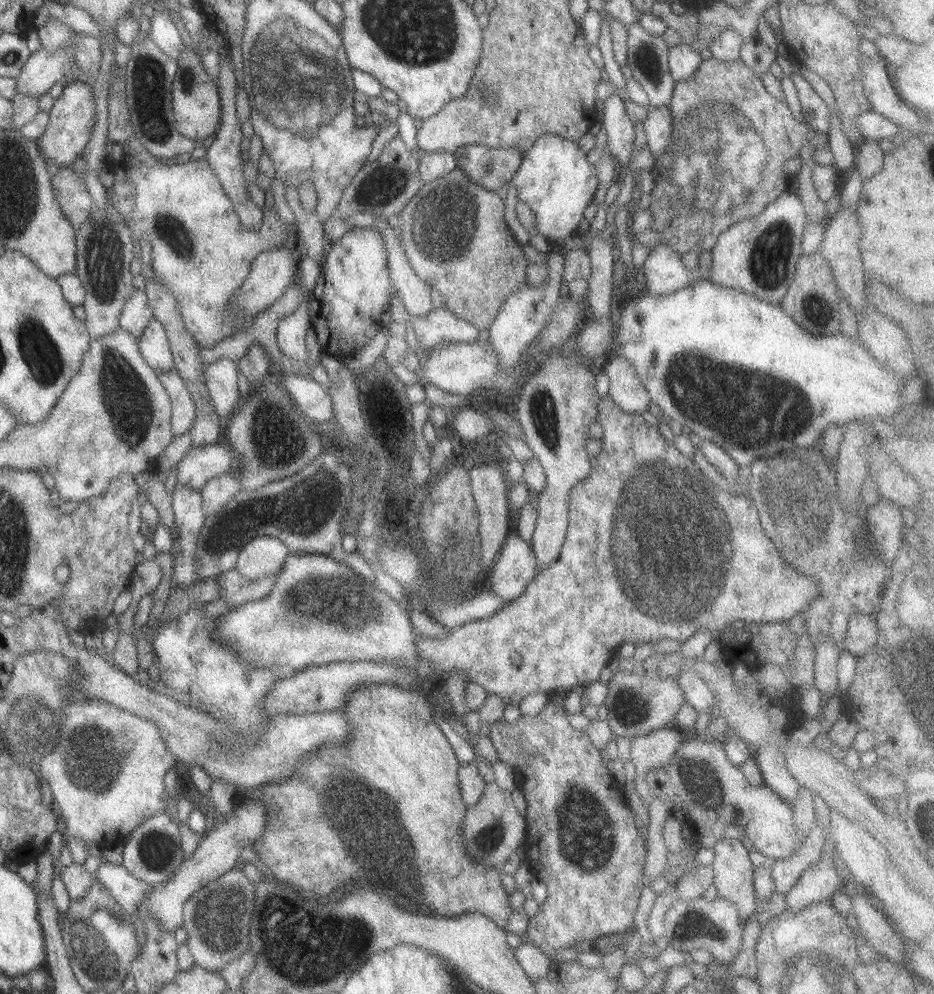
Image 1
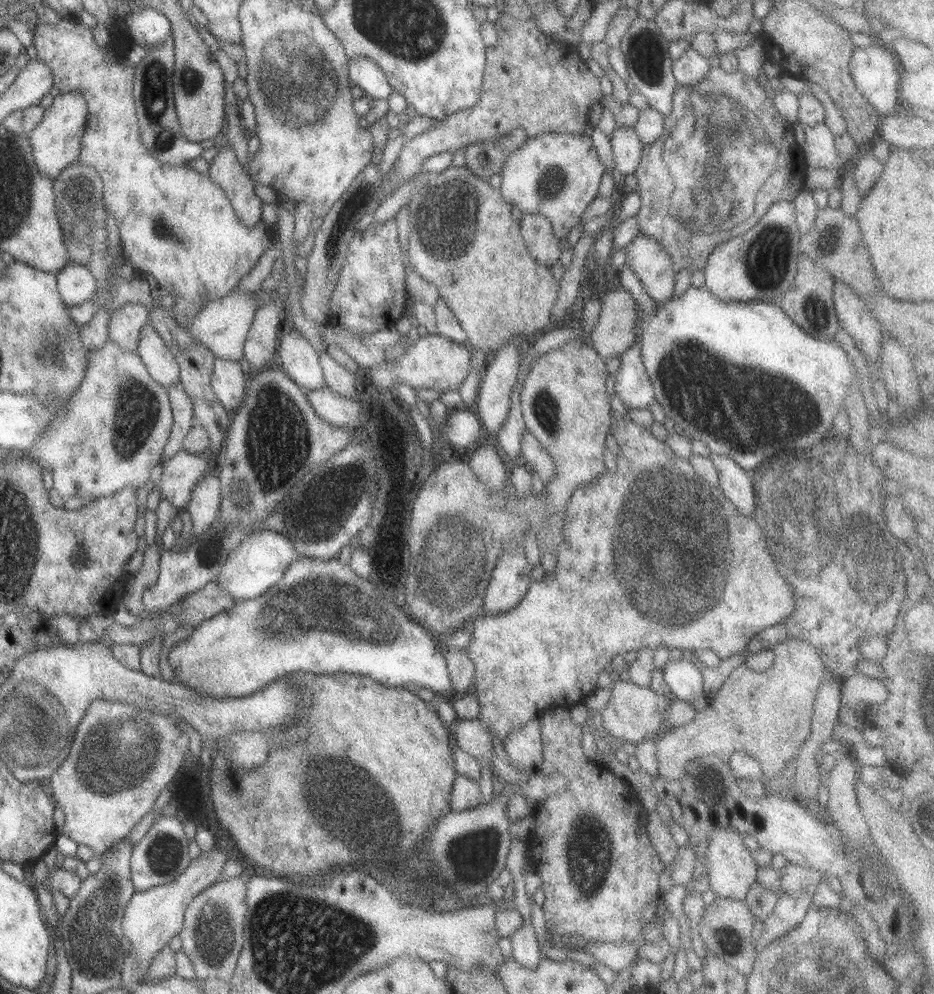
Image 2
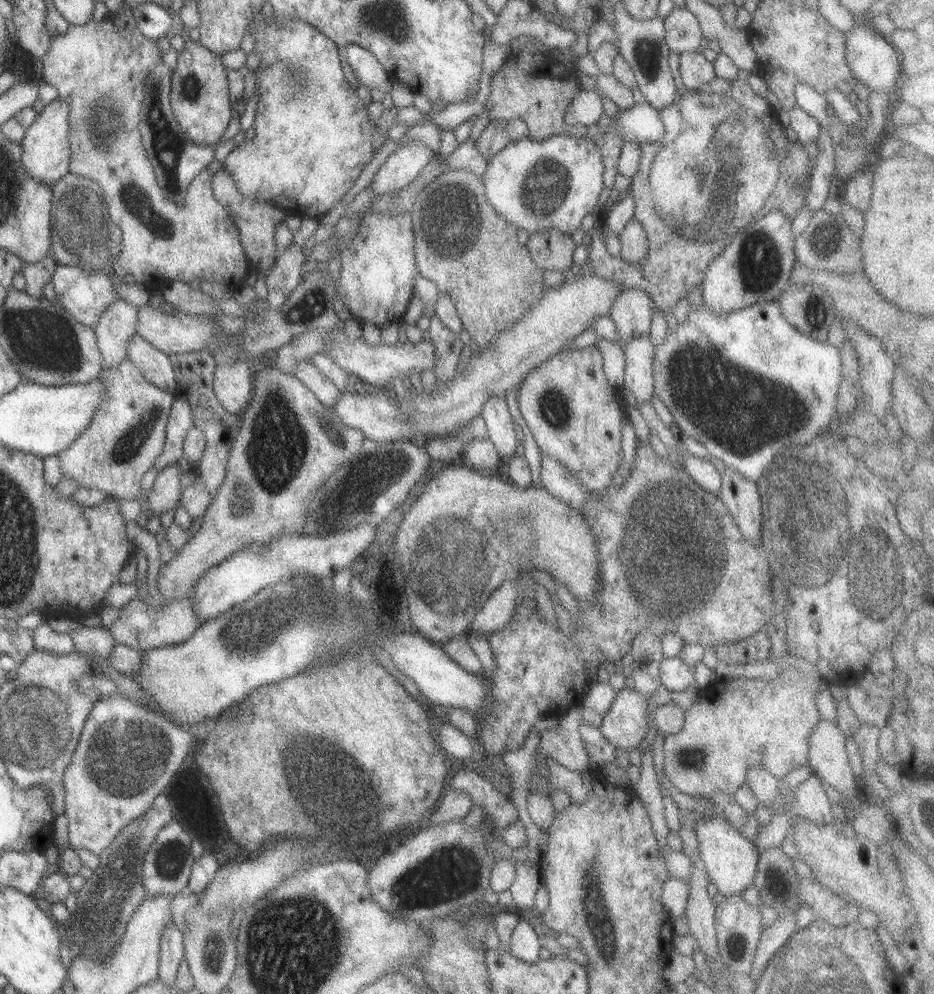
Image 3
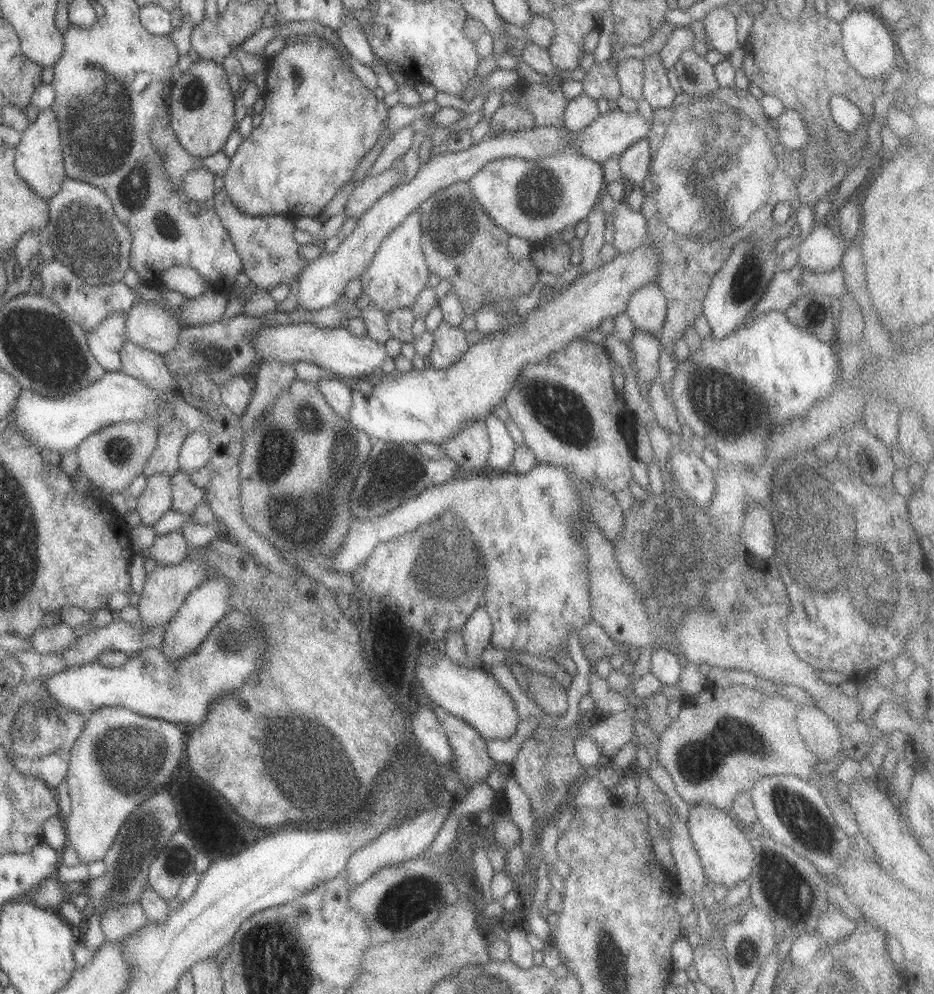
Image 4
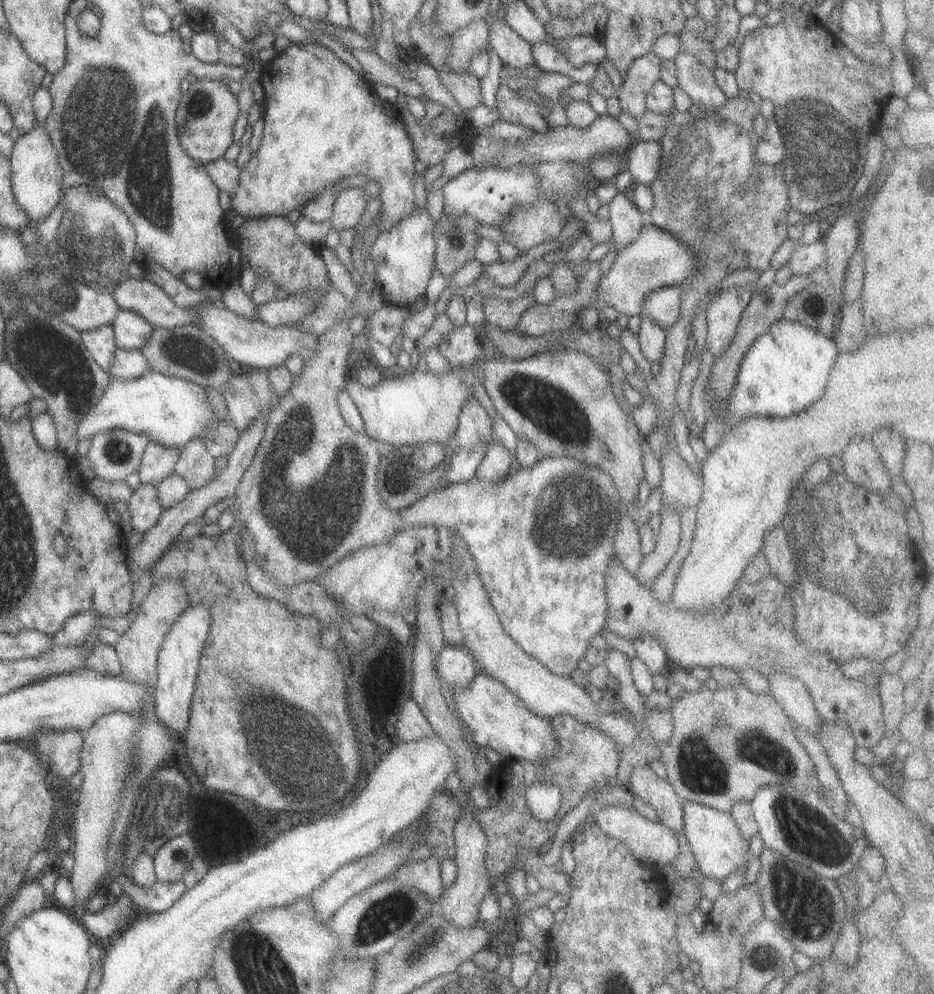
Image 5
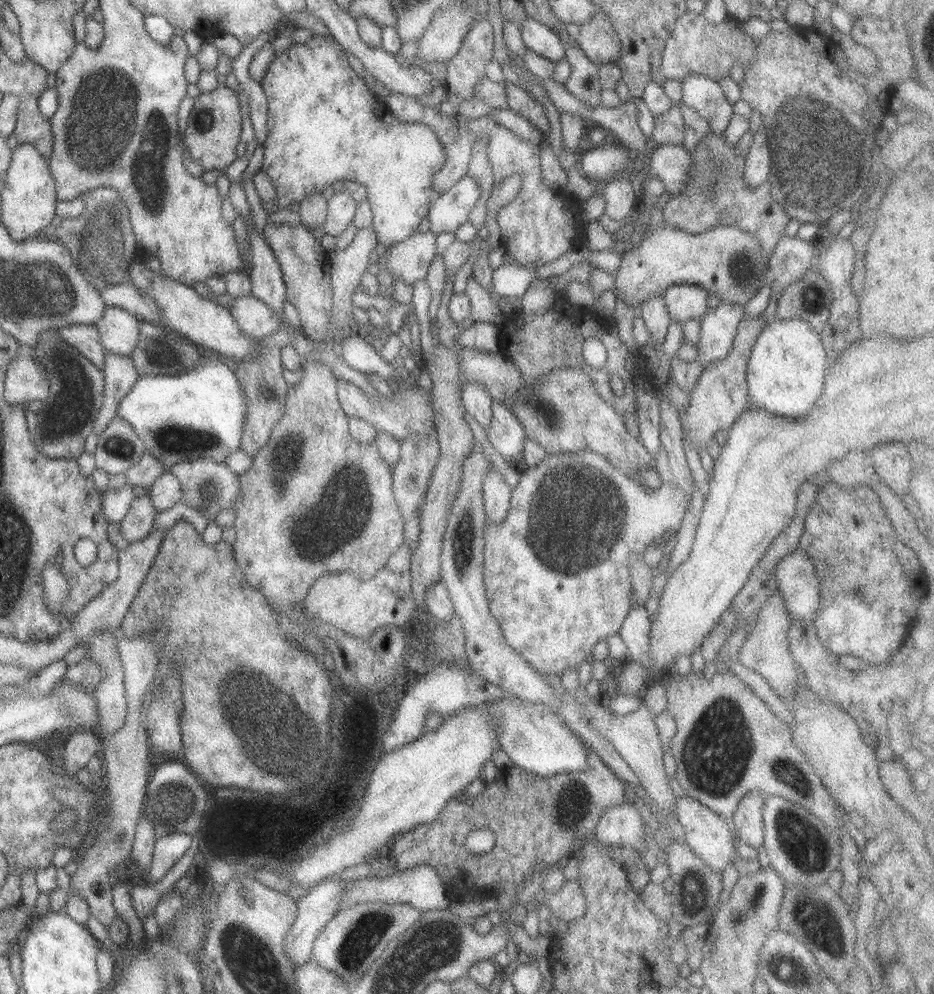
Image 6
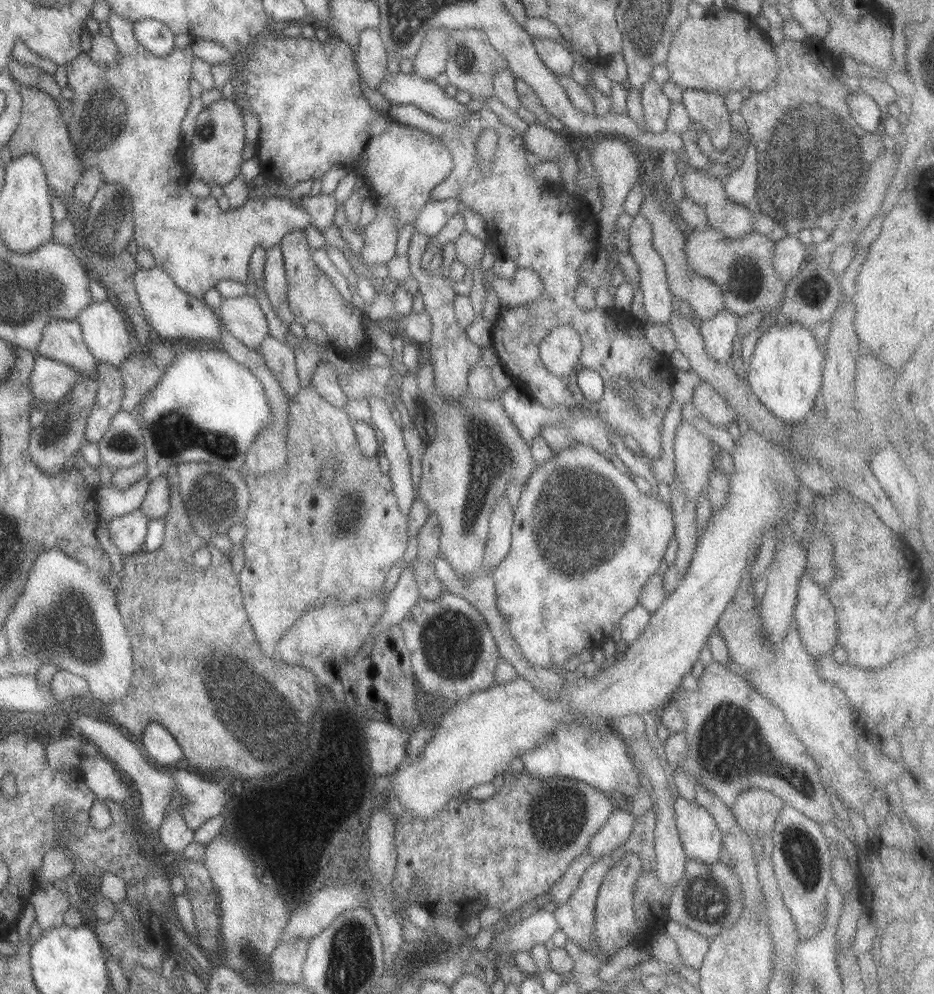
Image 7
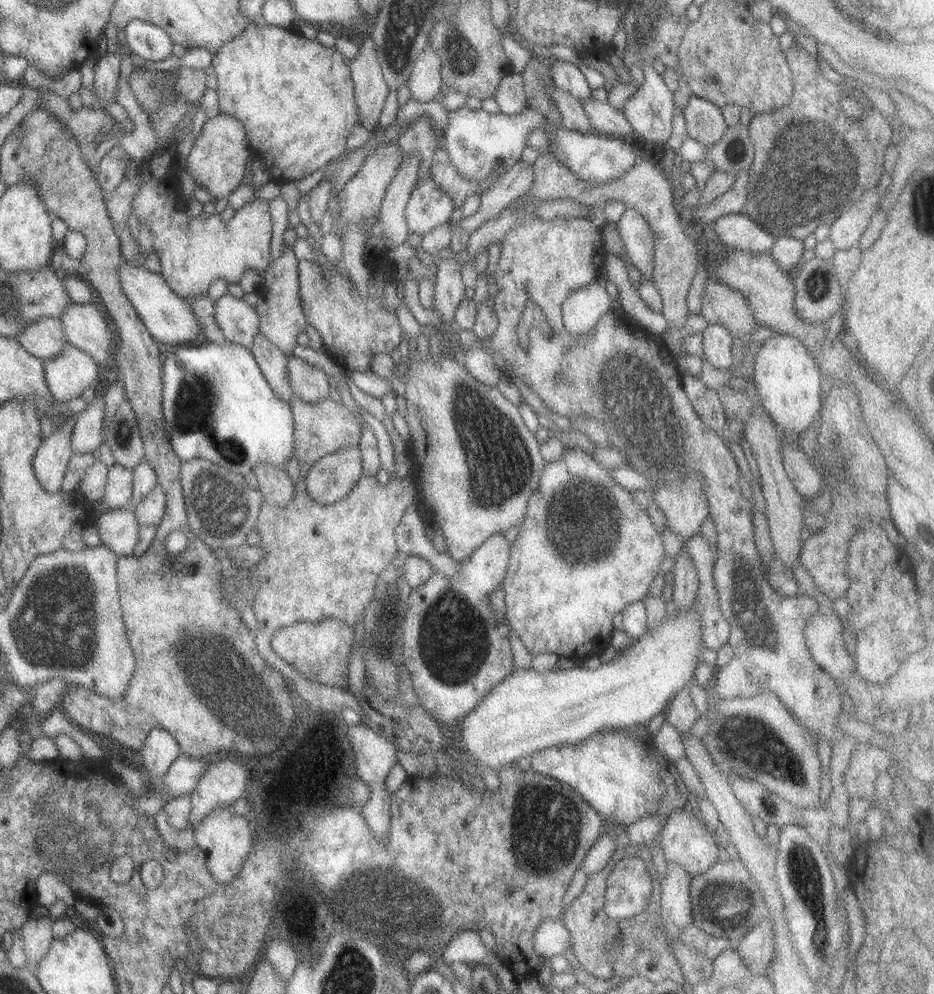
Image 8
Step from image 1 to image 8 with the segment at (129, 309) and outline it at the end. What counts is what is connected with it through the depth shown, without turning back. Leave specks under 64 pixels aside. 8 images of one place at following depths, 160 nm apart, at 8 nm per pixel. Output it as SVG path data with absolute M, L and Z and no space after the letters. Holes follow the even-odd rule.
M57 317L38 318L29 326L24 326L15 340L31 357L43 361L59 356L67 344Z

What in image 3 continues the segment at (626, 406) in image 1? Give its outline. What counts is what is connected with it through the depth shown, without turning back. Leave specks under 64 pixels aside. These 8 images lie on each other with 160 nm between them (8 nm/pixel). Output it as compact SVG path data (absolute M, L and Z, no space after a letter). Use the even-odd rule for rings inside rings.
M648 335L633 338L623 345L624 376L621 388L629 391L635 402L650 401L654 394L652 378L653 348Z

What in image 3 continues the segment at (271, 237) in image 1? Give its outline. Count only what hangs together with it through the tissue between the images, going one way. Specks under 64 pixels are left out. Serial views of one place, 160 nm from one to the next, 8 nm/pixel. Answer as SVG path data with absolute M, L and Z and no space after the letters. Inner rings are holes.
M126 5L123 8L115 10L115 12L109 13L109 18L105 20L97 21L90 20L83 24L83 26L69 25L66 32L61 35L50 37L50 45L47 52L40 58L43 69L41 71L42 76L38 79L46 82L49 86L52 86L56 90L57 99L67 103L68 106L68 142L70 159L68 162L68 172L74 175L75 178L81 178L87 180L87 182L93 182L99 188L99 192L102 193L102 200L105 206L105 210L108 212L108 219L120 230L121 244L119 252L112 260L113 272L118 277L123 277L125 274L131 274L135 283L147 283L154 278L165 278L169 281L179 281L187 283L193 278L201 281L221 282L225 286L239 286L241 278L245 276L245 270L247 270L247 257L245 256L243 247L241 246L236 228L230 219L230 215L227 214L226 207L219 204L212 195L211 179L212 174L208 170L203 170L199 174L193 177L193 180L188 184L186 188L186 195L184 196L181 204L175 204L170 200L167 200L162 195L162 190L159 190L154 172L152 171L149 159L146 152L143 149L140 134L138 133L138 116L140 109L142 108L142 102L144 97L144 82L147 75L152 71L154 66L161 64L161 56L163 52L157 49L157 43L155 41L145 38L136 28L131 14L131 9Z

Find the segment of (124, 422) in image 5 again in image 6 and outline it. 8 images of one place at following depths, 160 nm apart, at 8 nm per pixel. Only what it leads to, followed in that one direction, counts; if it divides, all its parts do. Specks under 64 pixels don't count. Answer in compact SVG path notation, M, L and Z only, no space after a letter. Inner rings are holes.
M206 354L195 366L195 370L178 375L147 374L138 377L129 392L119 401L115 419L131 427L143 443L144 452L149 453L164 468L168 469L175 463L197 458L209 458L223 463L231 452L240 448L243 417L245 417L243 396L232 370L229 370L226 364L221 364L218 356Z

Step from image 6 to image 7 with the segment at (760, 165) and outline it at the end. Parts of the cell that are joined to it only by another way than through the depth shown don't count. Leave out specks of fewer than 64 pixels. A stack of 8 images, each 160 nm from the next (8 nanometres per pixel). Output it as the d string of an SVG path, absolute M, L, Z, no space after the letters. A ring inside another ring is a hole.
M748 143L745 147L740 165L731 170L723 179L725 196L731 202L739 205L749 205L754 202L757 176L757 155L755 147Z

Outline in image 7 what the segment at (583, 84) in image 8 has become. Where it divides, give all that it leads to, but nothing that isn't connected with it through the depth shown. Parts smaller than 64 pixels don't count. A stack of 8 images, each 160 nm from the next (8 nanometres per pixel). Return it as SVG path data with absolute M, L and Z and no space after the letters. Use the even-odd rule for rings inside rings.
M534 38L533 48L539 60L556 76L571 77L571 67L574 65L571 55L563 49L561 43L551 39Z

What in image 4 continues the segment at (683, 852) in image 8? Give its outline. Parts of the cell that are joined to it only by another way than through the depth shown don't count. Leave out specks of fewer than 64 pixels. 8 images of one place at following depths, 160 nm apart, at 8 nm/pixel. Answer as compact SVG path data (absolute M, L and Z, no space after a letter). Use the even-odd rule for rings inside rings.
M709 804L689 806L688 812L685 823L688 836L693 842L693 849L708 883L730 889L741 880L747 880L752 872L754 854L743 830L737 828L736 823L731 823L725 812Z

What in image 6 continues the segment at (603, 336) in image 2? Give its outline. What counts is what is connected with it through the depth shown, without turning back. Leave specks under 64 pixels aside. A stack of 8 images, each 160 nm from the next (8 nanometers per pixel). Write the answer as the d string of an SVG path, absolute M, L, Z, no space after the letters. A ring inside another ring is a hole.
M674 284L662 291L662 299L673 322L699 319L707 308L707 295L703 289L692 284Z

